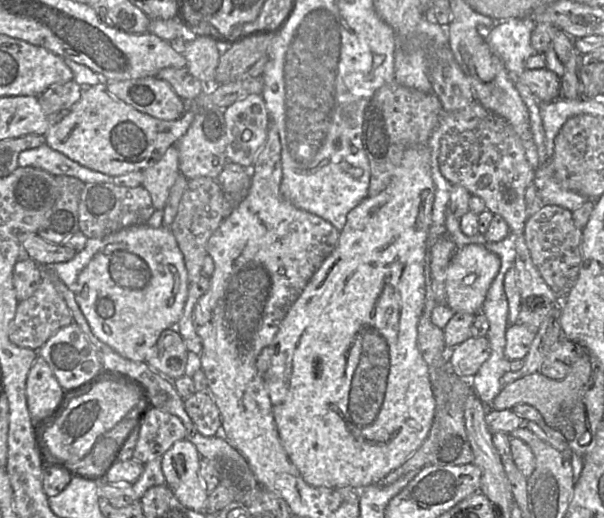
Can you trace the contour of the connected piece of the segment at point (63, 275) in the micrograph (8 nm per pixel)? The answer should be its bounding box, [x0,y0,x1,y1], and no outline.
[41,239,101,292]

